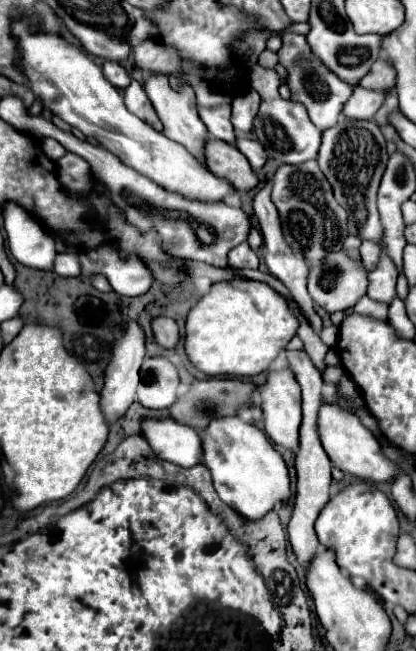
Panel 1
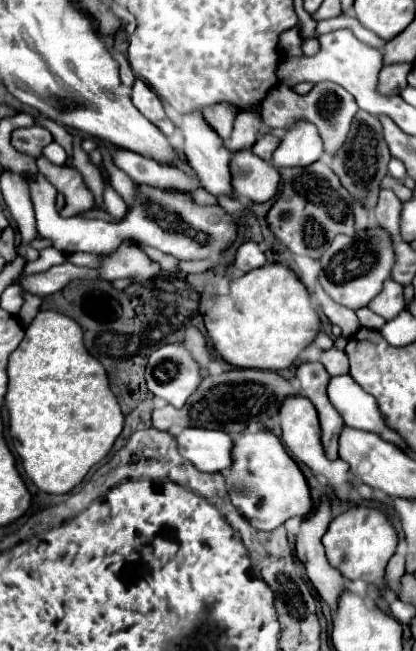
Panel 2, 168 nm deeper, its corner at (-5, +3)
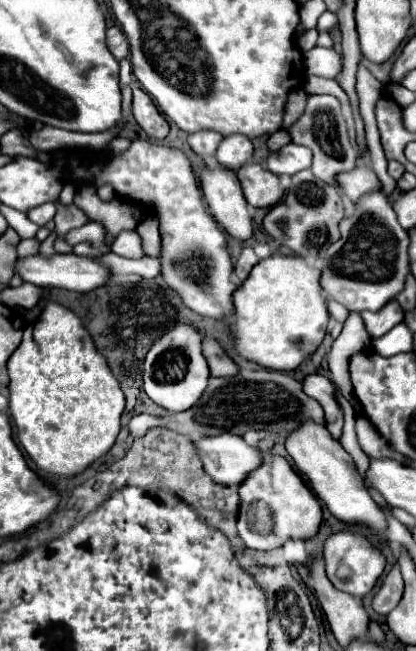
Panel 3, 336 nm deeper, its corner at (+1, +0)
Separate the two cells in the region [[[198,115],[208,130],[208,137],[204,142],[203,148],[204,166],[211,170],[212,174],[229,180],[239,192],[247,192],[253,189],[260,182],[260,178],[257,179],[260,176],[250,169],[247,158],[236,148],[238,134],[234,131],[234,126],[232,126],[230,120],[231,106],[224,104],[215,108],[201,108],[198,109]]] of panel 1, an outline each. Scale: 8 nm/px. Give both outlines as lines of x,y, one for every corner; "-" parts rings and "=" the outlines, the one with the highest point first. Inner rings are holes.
229,104
198,109
198,115
203,125
207,127
208,137
236,145
238,134
234,131
230,120
231,106
=
207,137
203,148
204,166
212,174
225,178
239,192
253,189
259,182
259,174
250,169
244,154
233,143

